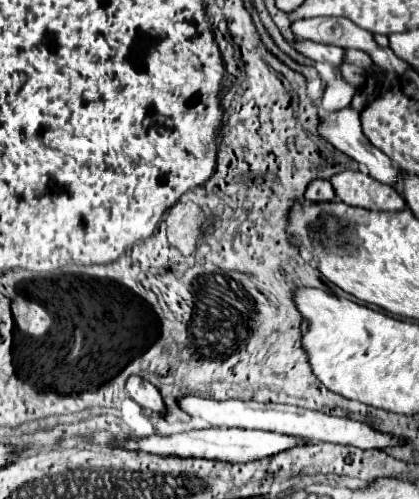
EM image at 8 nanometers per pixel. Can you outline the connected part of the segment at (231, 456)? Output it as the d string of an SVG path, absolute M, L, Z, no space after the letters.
M203 428L203 430L189 430L181 434L171 436L149 436L141 440L125 440L125 442L113 442L115 446L123 446L129 450L141 450L151 452L159 456L193 456L193 458L211 458L211 460L225 460L225 462L251 462L257 458L273 456L277 452L283 452L287 448L293 448L301 444L301 440L277 434L277 432L263 432L263 430L241 430L241 428Z

